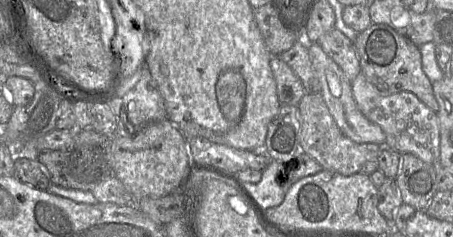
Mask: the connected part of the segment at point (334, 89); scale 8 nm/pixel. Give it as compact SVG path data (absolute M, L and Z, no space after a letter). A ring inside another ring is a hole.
M317 42L308 43L308 54L313 70L320 81L320 93L339 129L356 143L375 143L384 147L386 145L385 132L360 111L352 94L351 82L341 68L322 50Z

